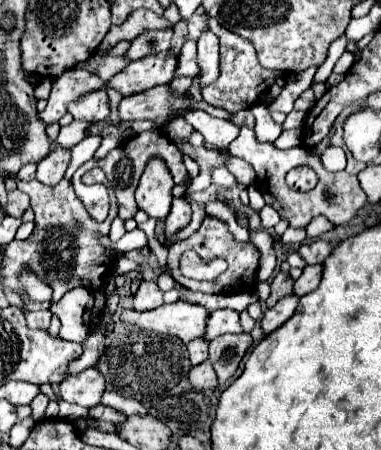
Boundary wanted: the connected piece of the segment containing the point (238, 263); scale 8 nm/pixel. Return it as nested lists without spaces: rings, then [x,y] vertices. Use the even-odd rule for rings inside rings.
[[[206,216],[200,230],[194,232],[188,240],[184,242],[178,242],[174,246],[170,246],[168,250],[168,260],[166,260],[166,266],[172,274],[172,278],[182,284],[184,288],[188,290],[194,290],[194,292],[204,292],[204,294],[230,294],[234,292],[234,282],[236,282],[236,292],[252,292],[254,290],[254,284],[256,284],[256,270],[258,270],[258,260],[260,260],[260,252],[256,250],[256,246],[252,244],[242,244],[242,242],[236,242],[232,238],[232,234],[228,232],[228,226],[222,224],[218,218],[212,218],[212,216]],[[184,250],[194,250],[198,252],[200,256],[216,256],[216,258],[224,258],[228,262],[228,270],[218,276],[216,280],[212,282],[198,282],[198,280],[190,280],[190,278],[184,278],[180,268],[178,268],[178,258]]]

